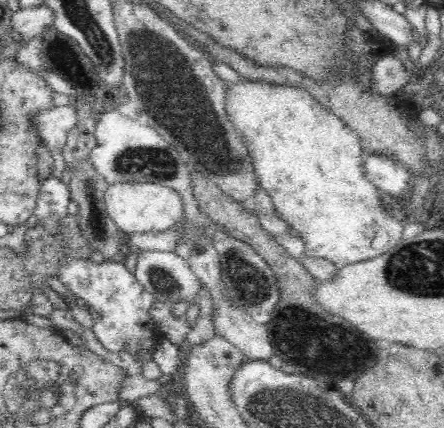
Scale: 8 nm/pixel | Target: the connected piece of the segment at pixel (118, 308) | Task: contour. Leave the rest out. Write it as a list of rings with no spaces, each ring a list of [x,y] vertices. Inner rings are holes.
[[[65,254],[58,265],[57,279],[73,293],[75,299],[83,301],[89,307],[89,311],[95,313],[92,330],[107,351],[112,351],[115,356],[123,351],[123,353],[129,353],[137,361],[153,361],[155,359],[157,345],[161,339],[165,339],[161,327],[157,326],[157,321],[151,315],[151,309],[153,309],[157,298],[145,290],[137,278],[133,276],[133,273],[125,267],[124,261],[104,260],[103,263],[95,263],[90,257],[75,258],[75,256]]]

